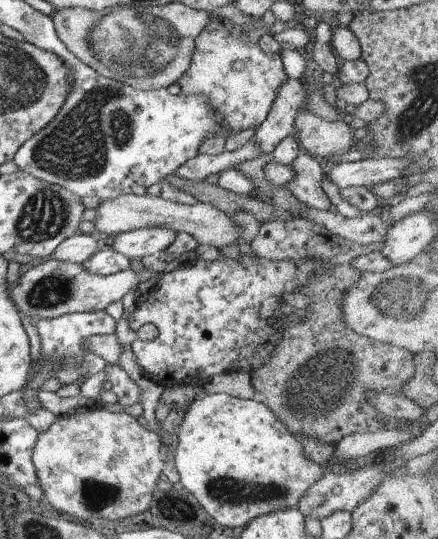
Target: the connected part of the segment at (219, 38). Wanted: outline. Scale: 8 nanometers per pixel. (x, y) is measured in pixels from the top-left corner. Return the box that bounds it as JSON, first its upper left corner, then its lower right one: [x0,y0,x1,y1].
[174,21,287,130]

